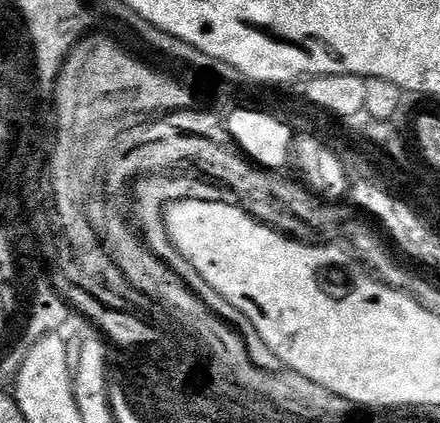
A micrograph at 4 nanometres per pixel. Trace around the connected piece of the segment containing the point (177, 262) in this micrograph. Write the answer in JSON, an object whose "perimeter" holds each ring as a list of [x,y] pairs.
{"perimeter":[[[150,173],[142,176],[135,184],[135,219],[138,234],[141,236],[147,248],[153,252],[162,263],[164,263],[171,272],[179,279],[183,280],[183,284],[191,290],[191,292],[206,305],[208,312],[218,322],[224,323],[226,327],[236,331],[243,338],[243,343],[247,347],[247,357],[250,366],[260,367],[266,371],[279,371],[281,364],[276,359],[275,354],[267,349],[265,341],[261,341],[261,333],[257,333],[257,329],[253,326],[253,321],[249,321],[249,317],[245,317],[245,313],[241,313],[234,305],[229,305],[229,301],[225,301],[225,297],[221,297],[221,293],[217,293],[217,289],[213,289],[213,285],[209,285],[209,281],[205,281],[205,277],[201,277],[201,273],[197,273],[197,269],[193,265],[189,265],[189,261],[185,261],[185,257],[181,257],[181,253],[173,245],[173,241],[169,237],[167,227],[163,223],[163,213],[169,203],[177,201],[209,201],[210,203],[235,203],[235,194],[231,188],[222,186],[214,181],[206,183],[203,179],[190,179],[187,175],[171,175],[173,173]]]}

